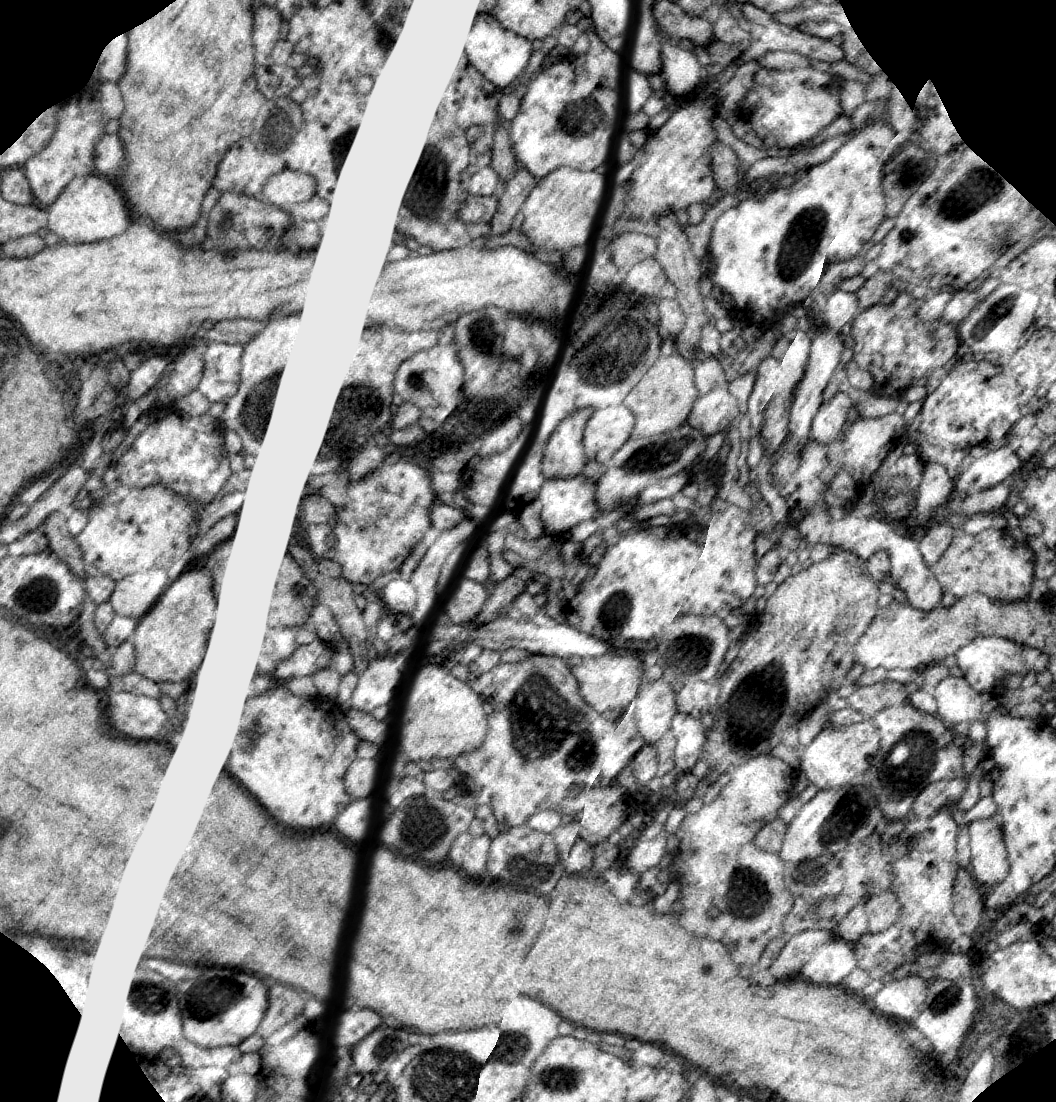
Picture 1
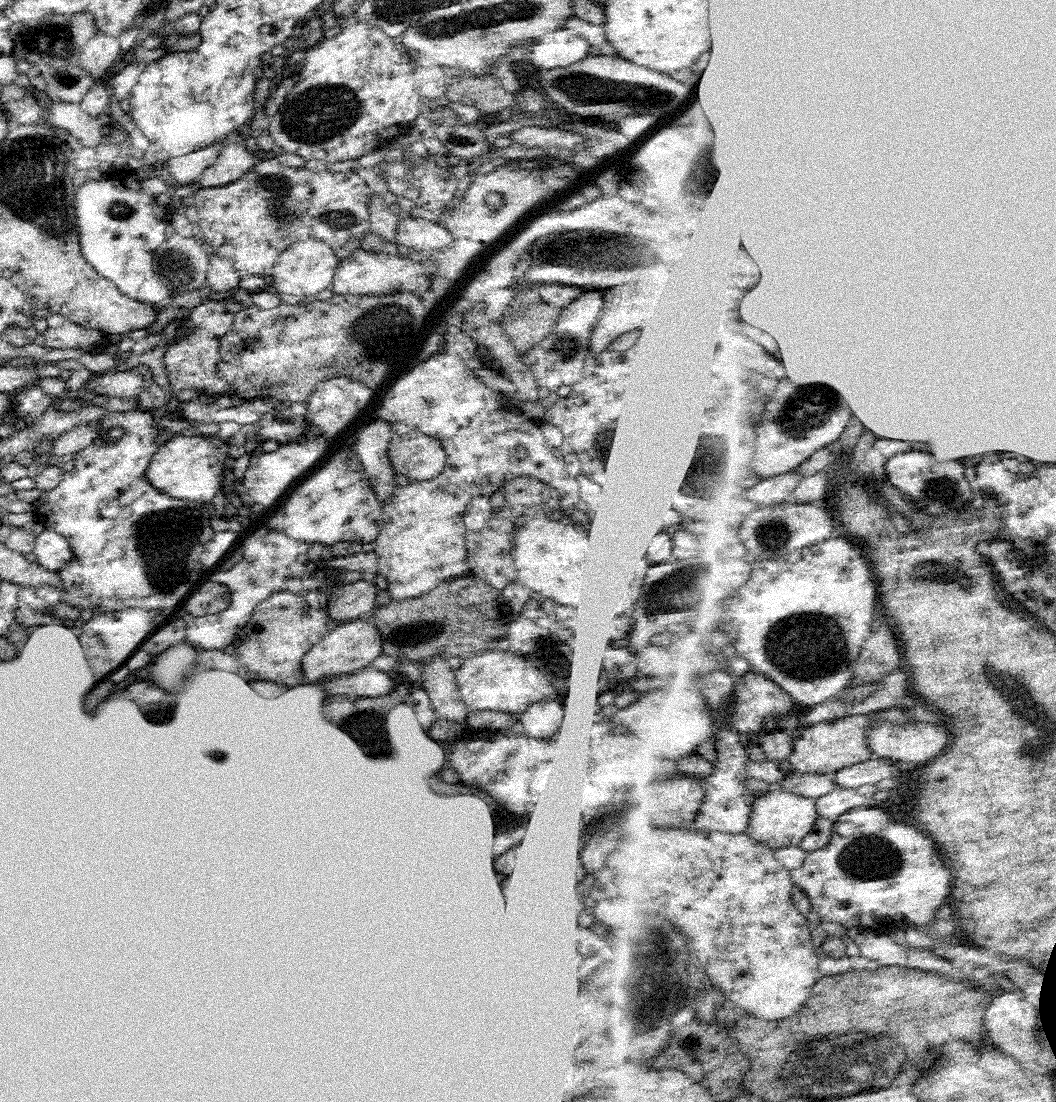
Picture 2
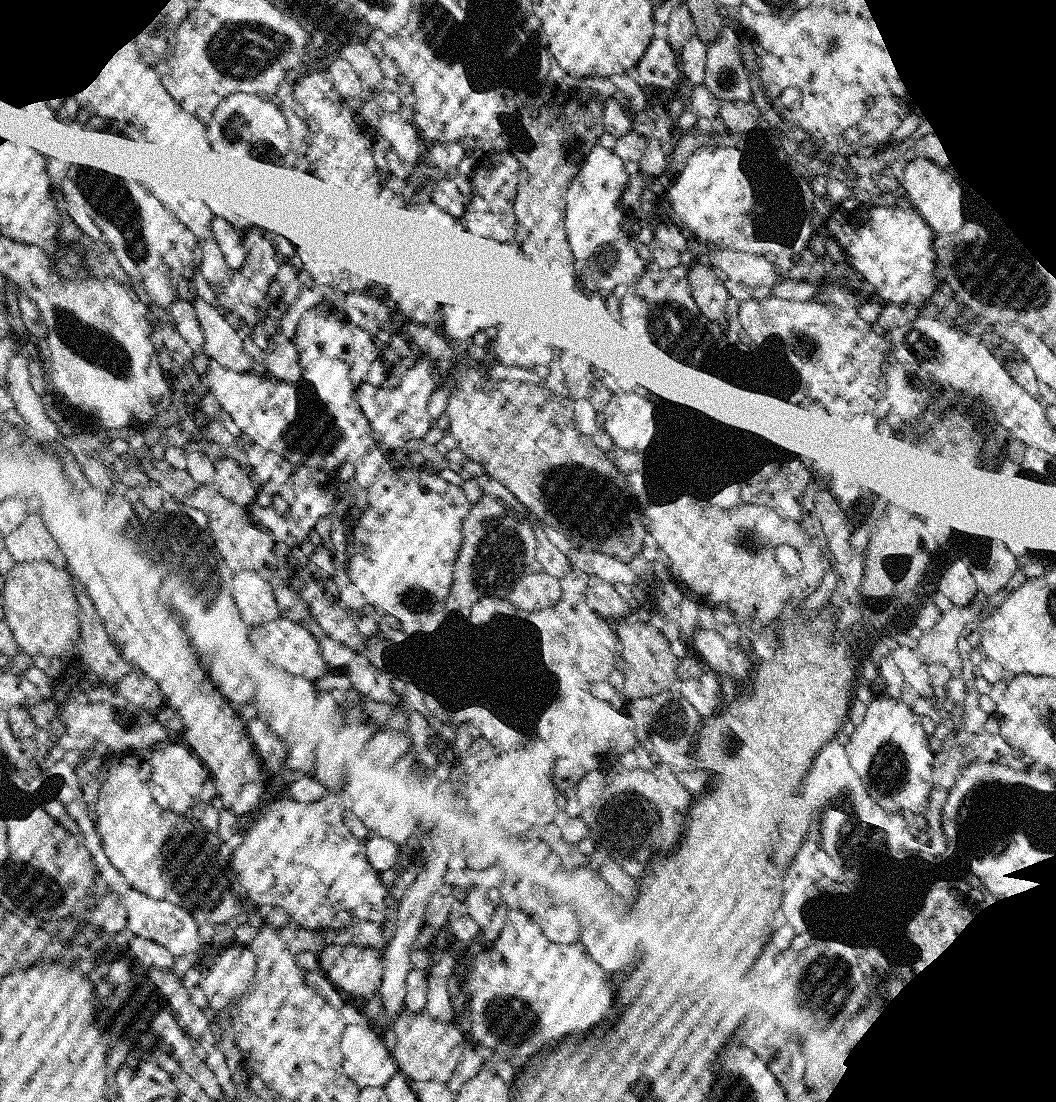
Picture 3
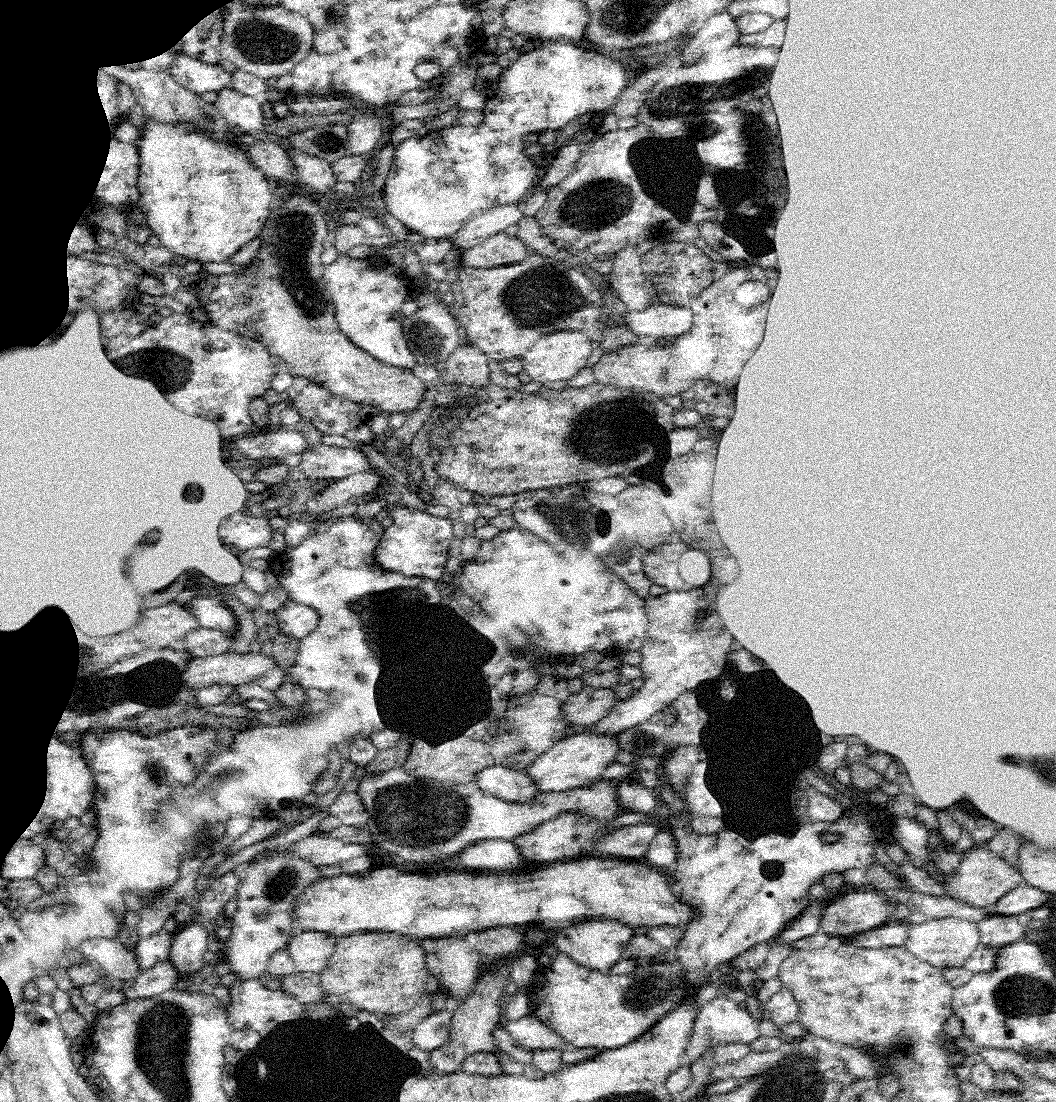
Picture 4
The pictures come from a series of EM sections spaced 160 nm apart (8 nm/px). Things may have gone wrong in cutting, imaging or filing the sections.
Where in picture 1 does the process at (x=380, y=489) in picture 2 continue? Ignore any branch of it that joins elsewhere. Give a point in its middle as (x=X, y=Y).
(x=656, y=706)

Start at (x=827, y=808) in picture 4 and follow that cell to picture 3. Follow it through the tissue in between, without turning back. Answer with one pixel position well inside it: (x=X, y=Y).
(x=427, y=884)

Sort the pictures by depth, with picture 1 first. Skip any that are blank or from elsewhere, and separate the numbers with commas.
1, 3, 4, 2

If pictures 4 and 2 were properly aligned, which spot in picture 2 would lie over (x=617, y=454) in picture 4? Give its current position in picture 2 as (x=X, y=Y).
(x=372, y=368)

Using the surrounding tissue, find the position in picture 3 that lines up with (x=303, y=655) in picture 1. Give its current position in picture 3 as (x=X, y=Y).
(x=427, y=949)

